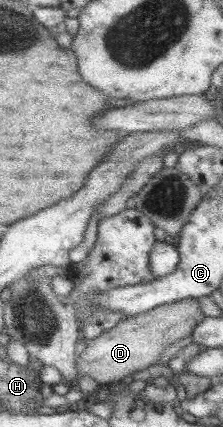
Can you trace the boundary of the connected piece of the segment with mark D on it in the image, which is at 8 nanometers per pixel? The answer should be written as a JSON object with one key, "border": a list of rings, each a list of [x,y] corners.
{"border":[[[187,298],[159,306],[133,318],[122,319],[112,330],[87,341],[86,348],[77,357],[81,376],[90,376],[98,383],[108,384],[119,382],[128,375],[132,377],[132,374],[150,368],[152,364],[160,362],[168,346],[184,340],[186,336],[191,336],[198,323],[205,320],[207,316],[205,310],[201,308],[200,299]]]}

